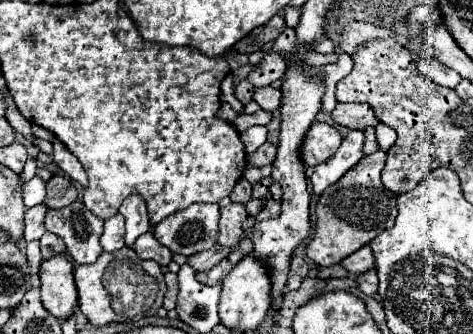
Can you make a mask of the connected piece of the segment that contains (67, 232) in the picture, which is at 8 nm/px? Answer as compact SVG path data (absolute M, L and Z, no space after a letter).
M81 200L67 208L49 208L45 216L45 228L63 238L67 252L77 264L93 264L103 254L99 244L103 220L95 214L89 214Z

